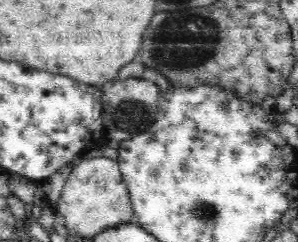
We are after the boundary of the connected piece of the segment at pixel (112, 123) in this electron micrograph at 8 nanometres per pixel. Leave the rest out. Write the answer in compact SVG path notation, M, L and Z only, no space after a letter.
M116 78L108 83L102 92L102 119L106 137L120 142L145 132L156 119L160 94L161 90L156 83L143 78L127 78L127 80Z

